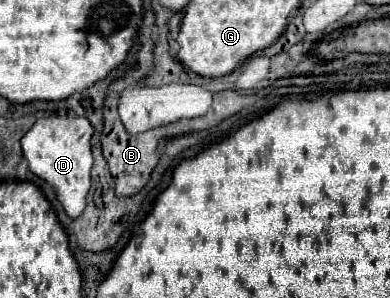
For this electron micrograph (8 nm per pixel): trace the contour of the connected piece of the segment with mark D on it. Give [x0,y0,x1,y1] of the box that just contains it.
[22,114,92,218]

